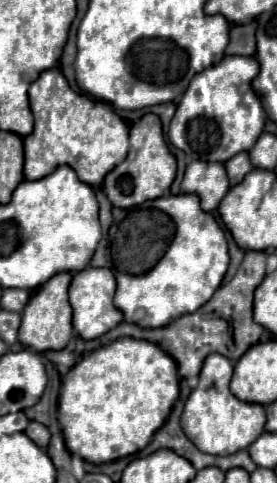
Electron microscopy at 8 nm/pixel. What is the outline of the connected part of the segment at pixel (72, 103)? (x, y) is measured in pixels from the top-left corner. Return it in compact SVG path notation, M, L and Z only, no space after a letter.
M58 68L44 70L30 86L34 132L24 138L24 178L40 180L58 166L70 166L88 186L100 186L104 176L124 162L128 154L128 126L104 102L76 94Z

